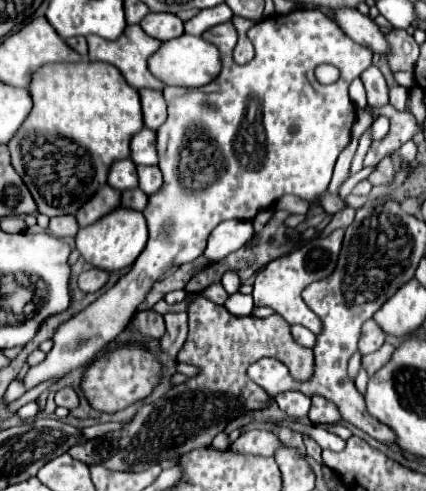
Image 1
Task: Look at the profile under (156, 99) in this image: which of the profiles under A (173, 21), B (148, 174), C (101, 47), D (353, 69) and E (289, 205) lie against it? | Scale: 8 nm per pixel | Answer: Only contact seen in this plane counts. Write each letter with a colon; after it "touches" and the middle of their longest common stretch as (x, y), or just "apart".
A: apart
B: apart
C: touches (151, 88)
D: touches (167, 111)
E: apart

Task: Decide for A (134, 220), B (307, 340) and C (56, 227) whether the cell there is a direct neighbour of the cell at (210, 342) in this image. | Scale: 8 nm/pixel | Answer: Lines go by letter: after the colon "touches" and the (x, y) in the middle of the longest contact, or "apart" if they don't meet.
A: apart
B: touches (296, 339)
C: apart

